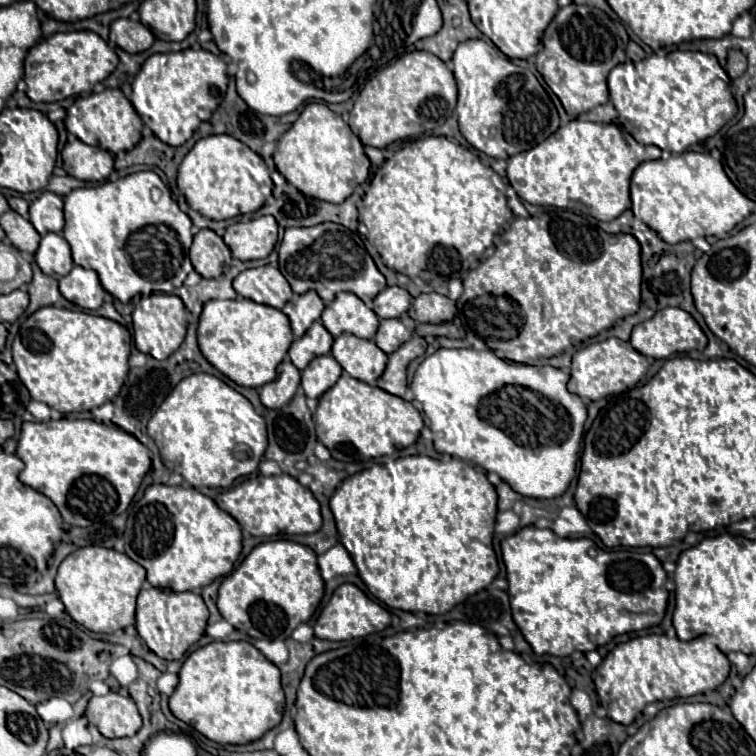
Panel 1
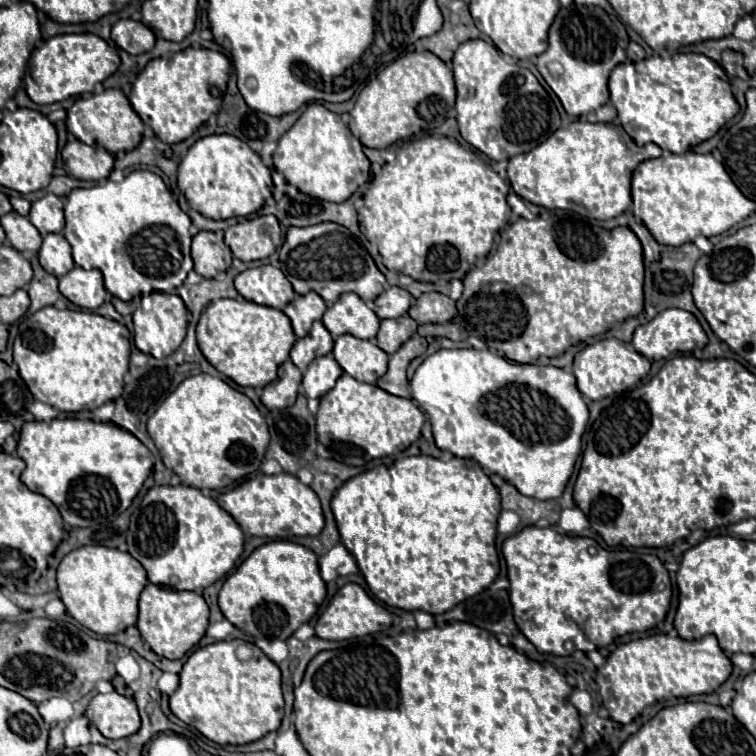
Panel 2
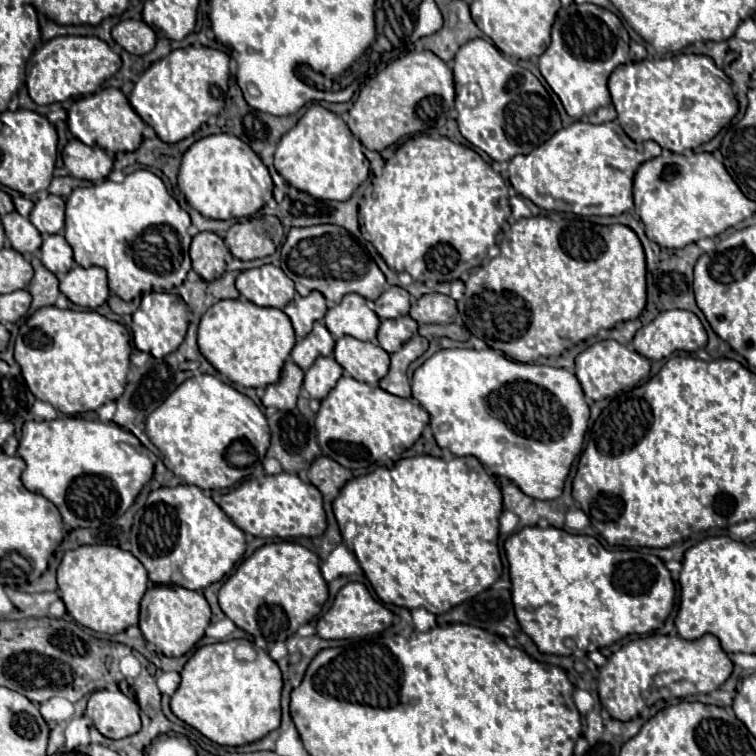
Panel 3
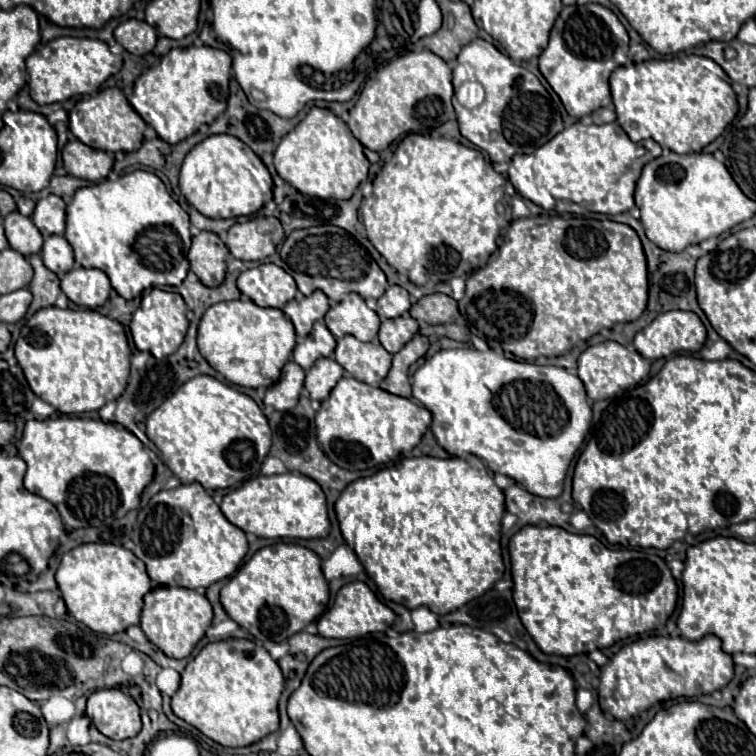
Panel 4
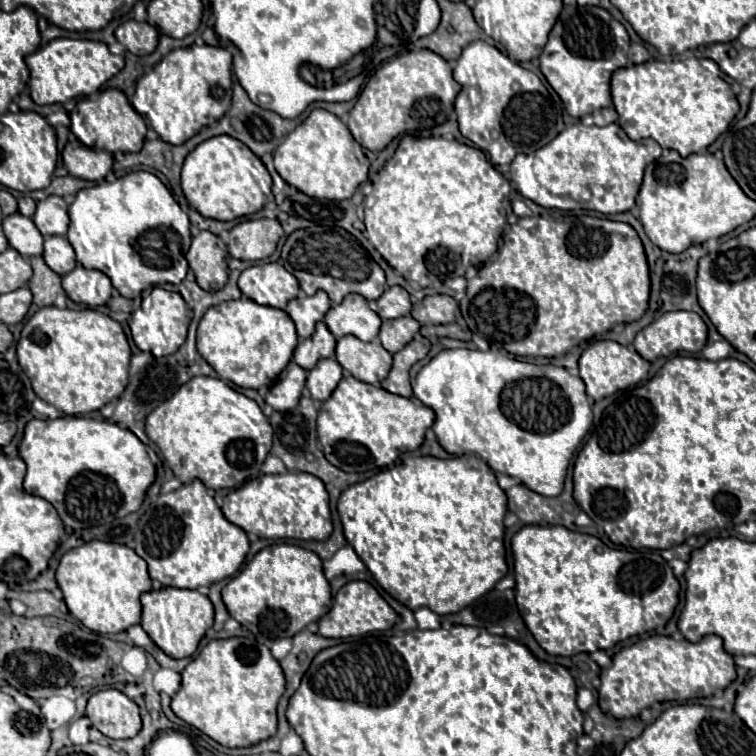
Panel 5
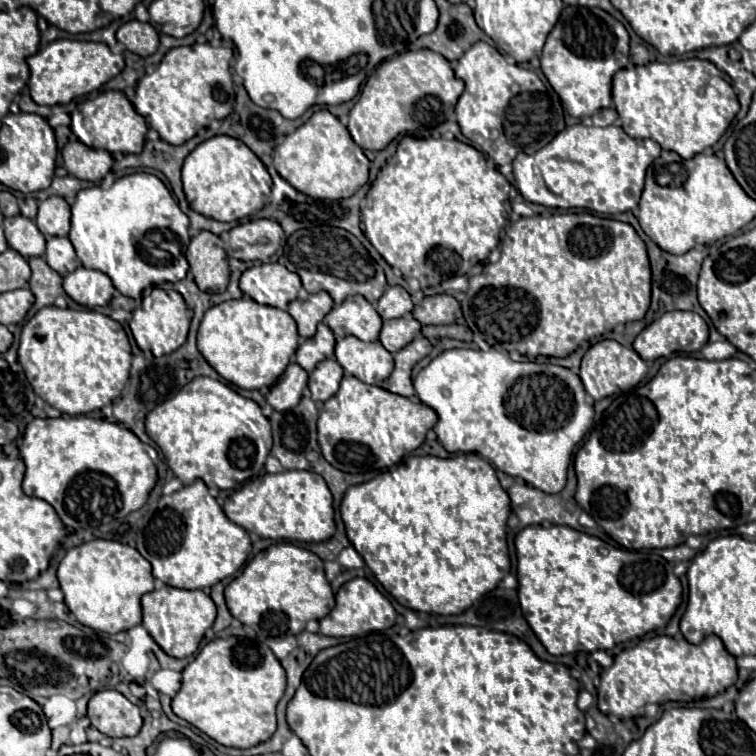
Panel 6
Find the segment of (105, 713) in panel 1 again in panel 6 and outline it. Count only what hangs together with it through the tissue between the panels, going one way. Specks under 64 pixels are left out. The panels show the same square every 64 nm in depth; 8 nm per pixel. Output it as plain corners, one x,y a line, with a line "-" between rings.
100,690
88,700
88,718
110,738
136,736
142,728
138,706
116,690

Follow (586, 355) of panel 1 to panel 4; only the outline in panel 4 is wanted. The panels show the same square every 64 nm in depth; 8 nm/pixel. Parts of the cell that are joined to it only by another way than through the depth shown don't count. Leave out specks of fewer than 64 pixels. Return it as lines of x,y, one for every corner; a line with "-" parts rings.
600,342
588,346
578,358
578,378
584,382
586,394
592,400
604,400
620,390
634,388
648,378
648,372
650,372
650,360
640,356
634,348
622,346
618,342

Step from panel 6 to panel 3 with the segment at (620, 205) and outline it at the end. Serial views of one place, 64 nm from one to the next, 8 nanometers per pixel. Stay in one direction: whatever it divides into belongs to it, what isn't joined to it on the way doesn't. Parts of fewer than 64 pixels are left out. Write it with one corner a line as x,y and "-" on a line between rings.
574,122
568,128
558,130
548,142
534,148
530,154
514,156
509,162
508,178
514,190
532,200
536,206
544,210
564,210
580,216
618,216
634,208
632,202
632,178
638,166
650,158
660,156
662,148
656,142
644,142
642,148
626,142
612,124
590,124
590,122

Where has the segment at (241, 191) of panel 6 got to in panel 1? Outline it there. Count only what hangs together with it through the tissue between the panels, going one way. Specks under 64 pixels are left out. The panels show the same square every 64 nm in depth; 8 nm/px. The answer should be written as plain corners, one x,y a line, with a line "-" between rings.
220,134
194,144
178,168
178,188
190,208
212,220
228,220
260,210
272,196
273,182
267,165
240,140

